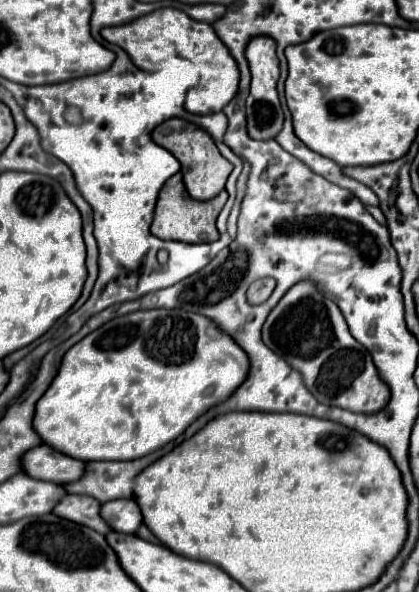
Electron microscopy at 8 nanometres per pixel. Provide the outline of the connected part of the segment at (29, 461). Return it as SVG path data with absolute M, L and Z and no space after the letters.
M38 445L22 455L22 473L32 479L62 485L70 483L70 479L78 479L82 473L82 461L70 459L68 455L62 455L48 445Z

